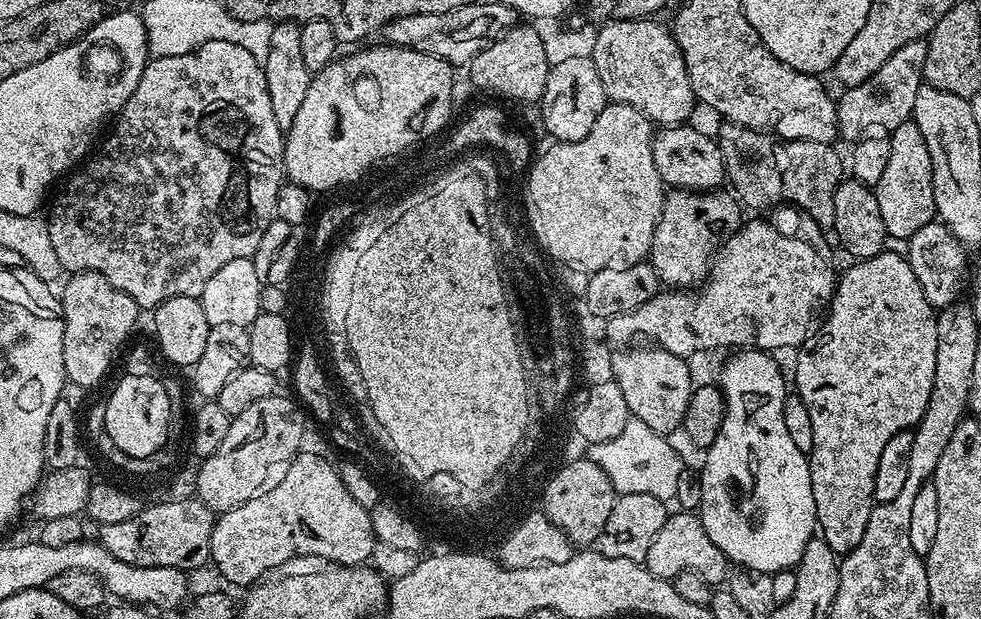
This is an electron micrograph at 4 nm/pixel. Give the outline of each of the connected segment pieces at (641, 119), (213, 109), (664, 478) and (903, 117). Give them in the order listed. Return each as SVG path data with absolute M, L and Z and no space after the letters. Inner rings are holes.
M609 102L604 105L602 114L598 114L598 122L594 122L590 134L578 142L574 142L574 170L562 170L562 186L558 186L558 206L530 206L534 210L533 232L536 240L541 245L548 245L555 256L559 256L559 265L569 268L580 268L586 273L594 273L600 268L615 265L617 262L640 262L652 251L652 238L656 224L660 221L660 212L664 209L666 195L665 185L660 179L658 170L654 166L654 154L652 153L652 138L654 125L648 117L643 116L634 106Z
M206 42L193 52L181 56L157 56L144 69L138 86L134 86L134 94L124 103L114 123L112 133L103 140L95 154L89 155L82 166L67 177L68 185L56 196L52 204L52 217L46 220L50 234L50 242L54 242L54 254L58 254L58 262L65 273L97 272L110 282L119 292L130 294L136 305L142 310L155 310L164 300L175 296L195 296L199 298L206 282L226 266L226 262L234 262L234 258L251 260L258 250L258 242L262 242L262 234L266 234L266 226L274 218L276 199L285 183L284 175L284 136L280 124L274 118L274 110L270 106L270 94L266 90L266 78L261 61L250 54L242 46L234 42Z
M630 418L626 422L626 430L622 430L618 438L591 445L586 456L608 475L617 493L654 494L659 500L668 502L680 484L680 456L664 440L667 439L661 433L650 430L646 422Z
M927 39L906 42L866 82L853 88L844 88L836 100L836 126L841 137L855 142L869 130L891 130L910 119L914 110L914 98L924 83L924 63L926 62Z

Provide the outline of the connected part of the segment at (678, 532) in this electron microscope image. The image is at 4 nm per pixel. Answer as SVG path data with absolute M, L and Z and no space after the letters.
M680 512L669 515L668 521L658 530L654 542L650 542L650 550L642 562L644 567L663 580L671 580L673 576L683 572L693 572L713 586L720 586L727 581L730 561L722 554L722 550L710 542L710 534L702 526L699 515Z

